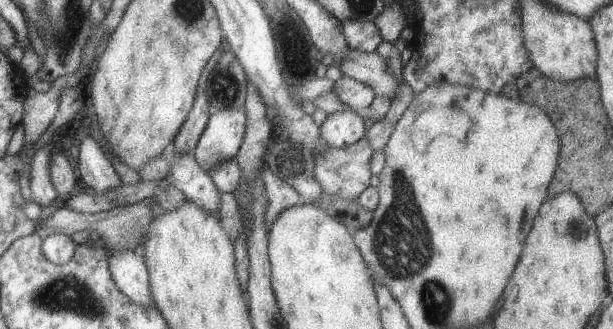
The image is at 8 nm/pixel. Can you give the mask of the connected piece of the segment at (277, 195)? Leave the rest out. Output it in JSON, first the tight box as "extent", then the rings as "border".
{"extent":[261,164,301,232],"border":[[[265,164],[261,168],[261,179],[265,198],[267,199],[263,219],[268,232],[269,226],[279,213],[290,205],[298,205],[301,198],[293,186],[286,184],[279,174],[275,175],[270,172],[270,169]]]}

